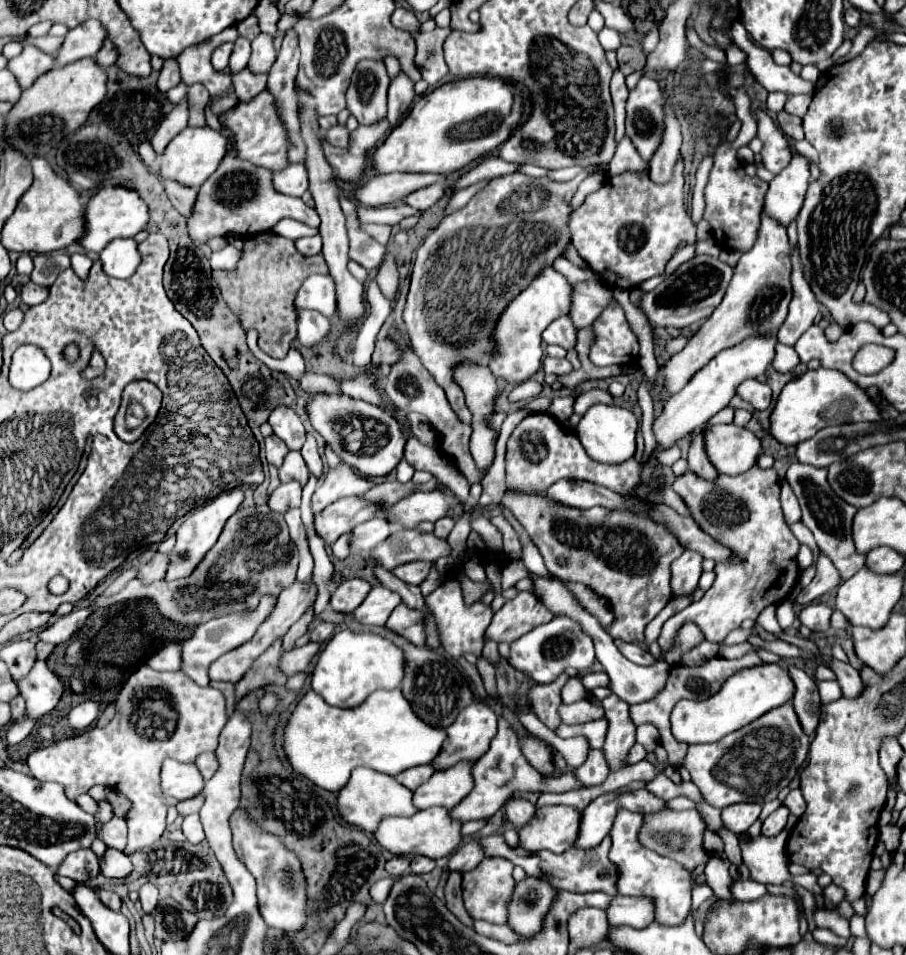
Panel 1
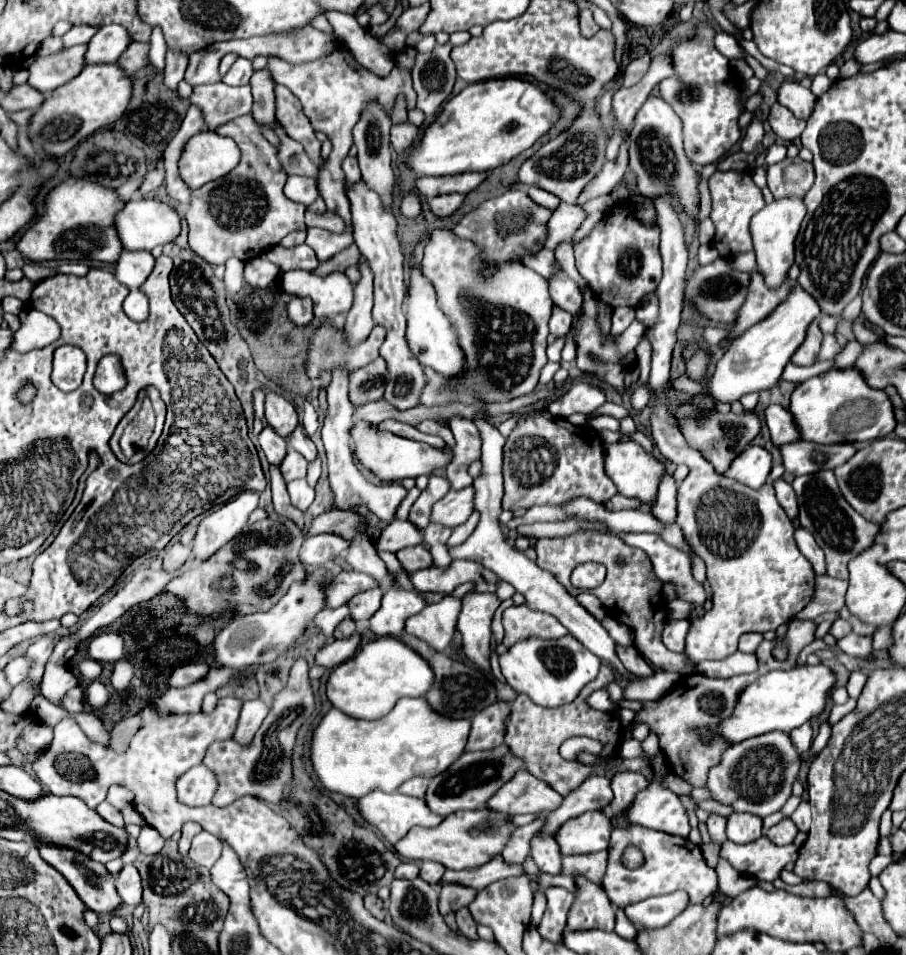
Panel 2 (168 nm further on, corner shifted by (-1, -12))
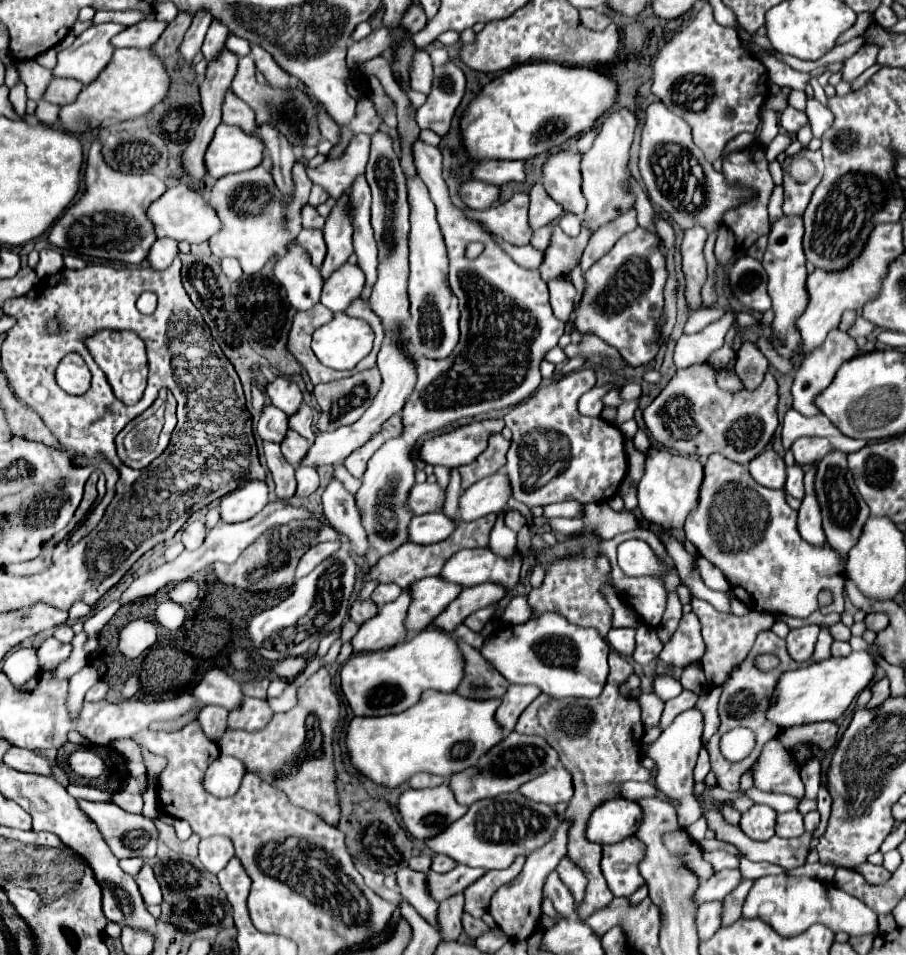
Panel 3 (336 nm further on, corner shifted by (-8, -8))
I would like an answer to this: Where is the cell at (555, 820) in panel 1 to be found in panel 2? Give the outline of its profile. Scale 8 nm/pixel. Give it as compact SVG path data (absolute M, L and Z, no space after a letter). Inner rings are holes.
M584 812L568 820L556 834L556 842L564 856L606 850L610 844L610 818L604 812Z

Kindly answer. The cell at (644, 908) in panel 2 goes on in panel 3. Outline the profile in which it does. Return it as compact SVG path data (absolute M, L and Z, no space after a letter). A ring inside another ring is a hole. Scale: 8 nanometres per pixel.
M721 870L715 876L711 876L709 880L701 882L697 892L693 894L693 902L695 904L703 904L703 902L713 902L713 900L721 900L725 898L725 894L729 894L737 884L741 882L741 874L739 870Z

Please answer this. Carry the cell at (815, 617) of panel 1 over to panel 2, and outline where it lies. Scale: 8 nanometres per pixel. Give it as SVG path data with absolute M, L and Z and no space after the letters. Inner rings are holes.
M838 618L838 620L834 622L832 630L830 630L830 634L832 634L832 636L836 636L838 640L840 640L840 638L844 638L846 634L850 634L850 632L852 632L850 622L848 622L848 620L842 620L842 618Z

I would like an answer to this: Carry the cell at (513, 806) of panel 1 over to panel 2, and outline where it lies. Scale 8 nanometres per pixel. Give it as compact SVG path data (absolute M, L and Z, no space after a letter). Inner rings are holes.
M532 838L530 856L536 866L546 874L560 874L562 870L562 854L558 850L558 842L554 838Z

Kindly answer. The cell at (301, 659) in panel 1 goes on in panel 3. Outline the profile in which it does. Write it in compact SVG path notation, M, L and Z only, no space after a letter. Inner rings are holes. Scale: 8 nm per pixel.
M403 590L403 594L395 602L389 602L387 606L379 608L373 620L361 624L359 632L351 640L353 652L373 652L403 642L407 638L403 618L407 614L409 600L409 592Z

